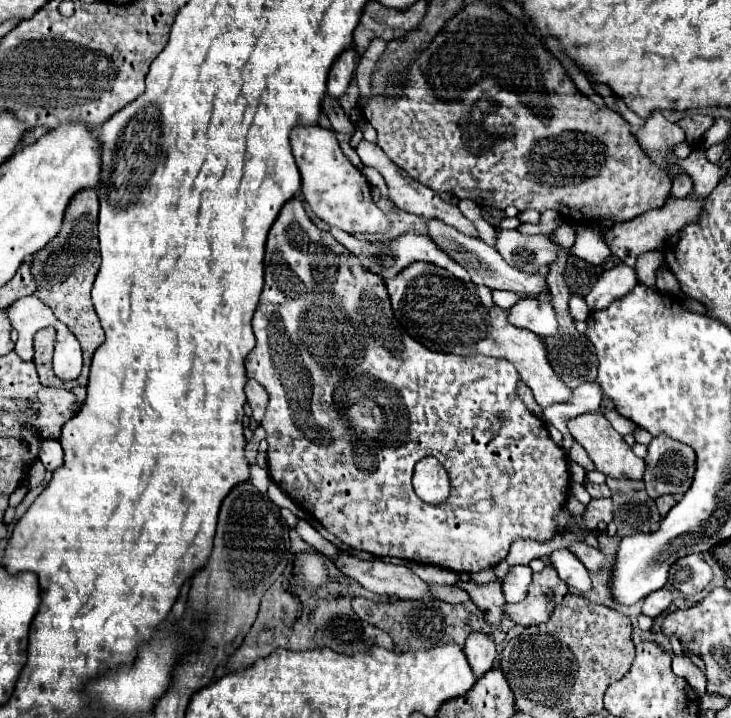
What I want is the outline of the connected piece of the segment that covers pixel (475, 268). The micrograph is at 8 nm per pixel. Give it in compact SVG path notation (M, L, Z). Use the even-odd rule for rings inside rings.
M429 220L427 222L429 226L429 236L435 238L435 242L439 242L439 246L461 266L465 266L465 270L471 274L471 282L475 284L483 284L491 290L509 290L509 292L515 292L515 294L521 294L521 296L527 296L527 298L539 298L541 294L545 294L545 288L547 288L547 282L545 282L545 276L541 274L525 274L513 266L509 266L501 254L497 254L491 246L487 246L483 240L479 238L471 238L471 236L465 236L461 232L457 232L455 228L439 222L439 220Z

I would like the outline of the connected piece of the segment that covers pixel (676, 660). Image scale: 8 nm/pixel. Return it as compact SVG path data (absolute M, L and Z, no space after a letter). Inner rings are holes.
M681 654L681 656L673 656L672 659L672 671L675 675L685 678L699 696L705 694L705 674L701 672L701 668L697 668L689 656Z

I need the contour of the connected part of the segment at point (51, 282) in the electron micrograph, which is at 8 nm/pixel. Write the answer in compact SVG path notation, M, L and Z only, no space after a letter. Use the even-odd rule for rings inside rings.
M91 188L79 190L65 210L61 234L57 234L57 238L53 238L49 242L49 246L39 250L31 262L33 280L37 284L35 296L53 310L57 320L65 322L73 330L73 334L77 336L77 340L81 342L81 348L83 348L83 372L81 372L81 376L77 380L63 382L53 374L53 368L51 368L55 328L39 330L35 334L35 358L33 358L33 362L37 366L37 372L39 372L43 386L65 388L65 390L71 390L75 386L85 386L93 352L105 340L103 328L99 324L99 318L97 318L93 302L91 302L91 286L95 282L95 276L99 270L99 260L101 260L99 258L99 240L97 240L97 212L99 212L99 200L97 200L95 190L91 190Z

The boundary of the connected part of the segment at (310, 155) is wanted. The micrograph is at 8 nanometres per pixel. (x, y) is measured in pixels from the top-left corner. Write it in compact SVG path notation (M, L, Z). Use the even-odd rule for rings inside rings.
M297 124L291 130L289 142L301 172L301 194L323 222L341 228L349 234L377 234L389 230L385 214L375 206L371 198L371 186L367 178L341 152L333 130L321 128L319 124Z

